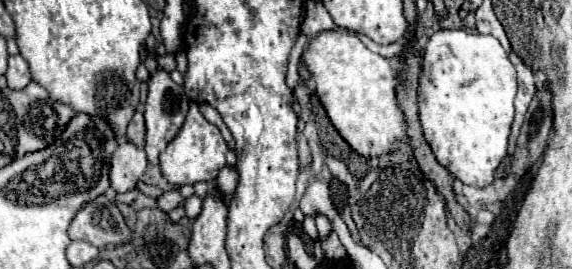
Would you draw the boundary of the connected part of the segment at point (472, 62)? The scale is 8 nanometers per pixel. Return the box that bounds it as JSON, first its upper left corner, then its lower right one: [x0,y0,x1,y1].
[419,29,515,187]

